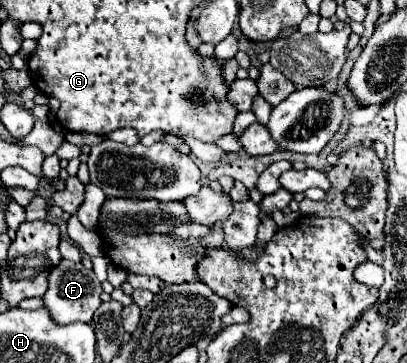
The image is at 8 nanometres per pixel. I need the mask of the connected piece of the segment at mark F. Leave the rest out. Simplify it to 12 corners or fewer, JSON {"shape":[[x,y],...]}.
{"shape":[[62,259],[48,277],[46,309],[60,325],[90,323],[100,281]]}

